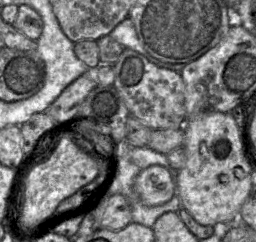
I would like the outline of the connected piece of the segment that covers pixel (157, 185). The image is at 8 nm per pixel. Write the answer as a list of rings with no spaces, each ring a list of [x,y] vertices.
[[[149,166],[136,176],[135,191],[147,206],[165,204],[176,194],[174,176],[163,166]]]

